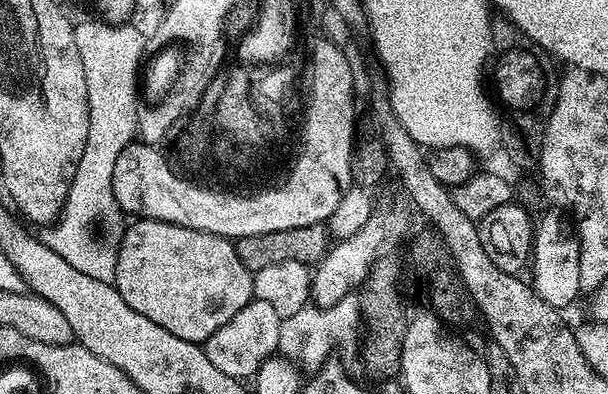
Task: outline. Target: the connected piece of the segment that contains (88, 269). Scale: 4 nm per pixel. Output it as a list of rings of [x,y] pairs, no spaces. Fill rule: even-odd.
[[[77,173],[69,187],[69,195],[59,220],[46,230],[45,244],[54,253],[61,255],[69,267],[77,267],[81,275],[93,275],[93,279],[114,282],[116,250],[91,242],[91,224],[98,217],[111,217],[114,213],[117,213],[117,206],[113,195],[113,173]]]

